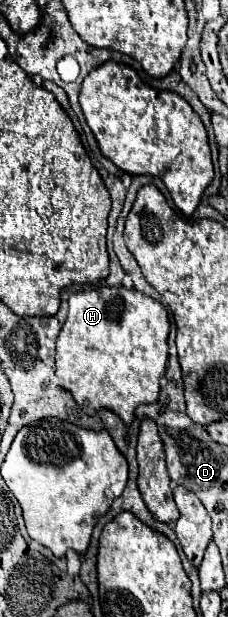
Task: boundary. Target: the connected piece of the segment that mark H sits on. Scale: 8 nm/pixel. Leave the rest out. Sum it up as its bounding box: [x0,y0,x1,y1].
[55,287,169,425]

